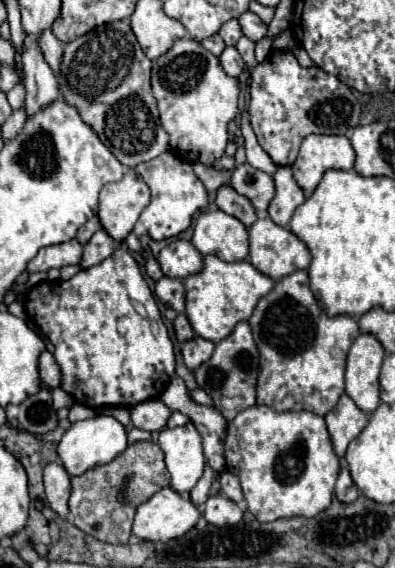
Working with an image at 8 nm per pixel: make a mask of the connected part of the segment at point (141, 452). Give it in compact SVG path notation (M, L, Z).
M135 442L109 464L71 478L71 486L73 492L69 498L69 510L73 524L103 542L125 544L131 536L135 508L141 502L147 502L163 486L169 486L169 474L163 462L163 452L157 444Z

